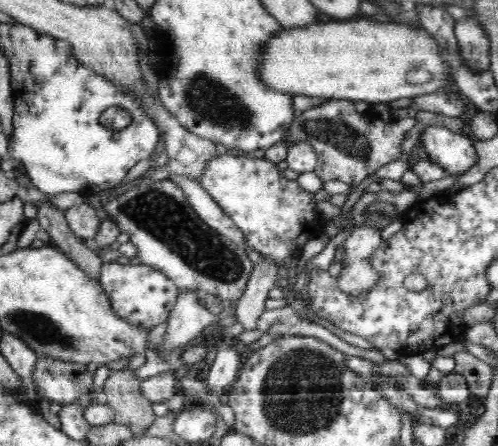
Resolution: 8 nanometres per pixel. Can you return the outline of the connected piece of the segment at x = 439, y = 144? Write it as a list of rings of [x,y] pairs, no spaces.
[[[426,126],[420,132],[420,146],[427,152],[430,161],[447,168],[449,175],[465,172],[479,161],[469,134],[453,133],[447,127]]]

